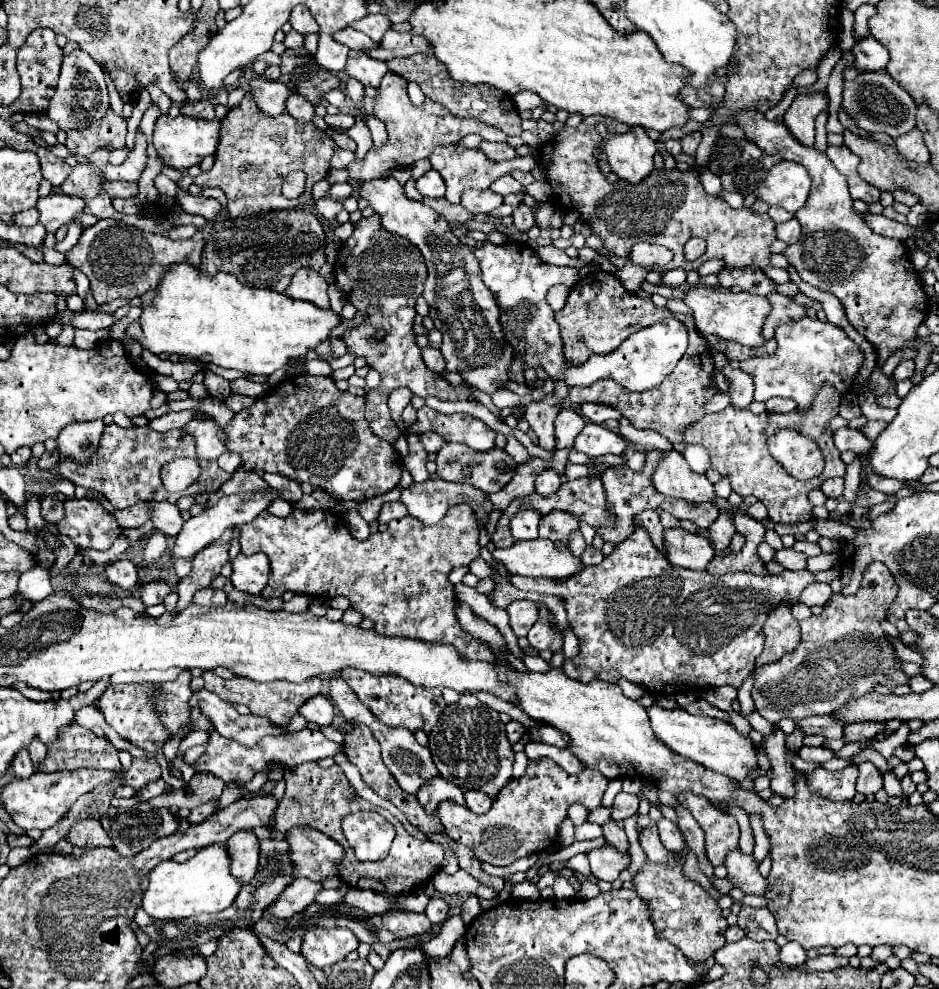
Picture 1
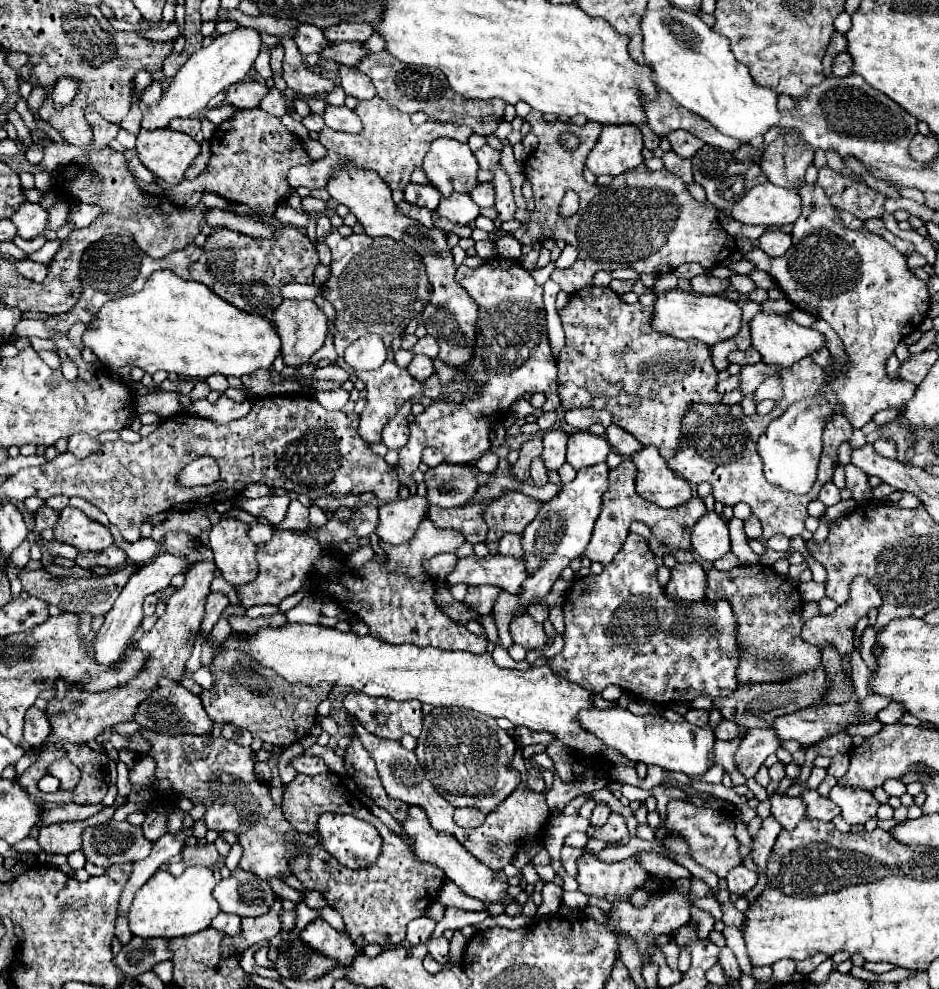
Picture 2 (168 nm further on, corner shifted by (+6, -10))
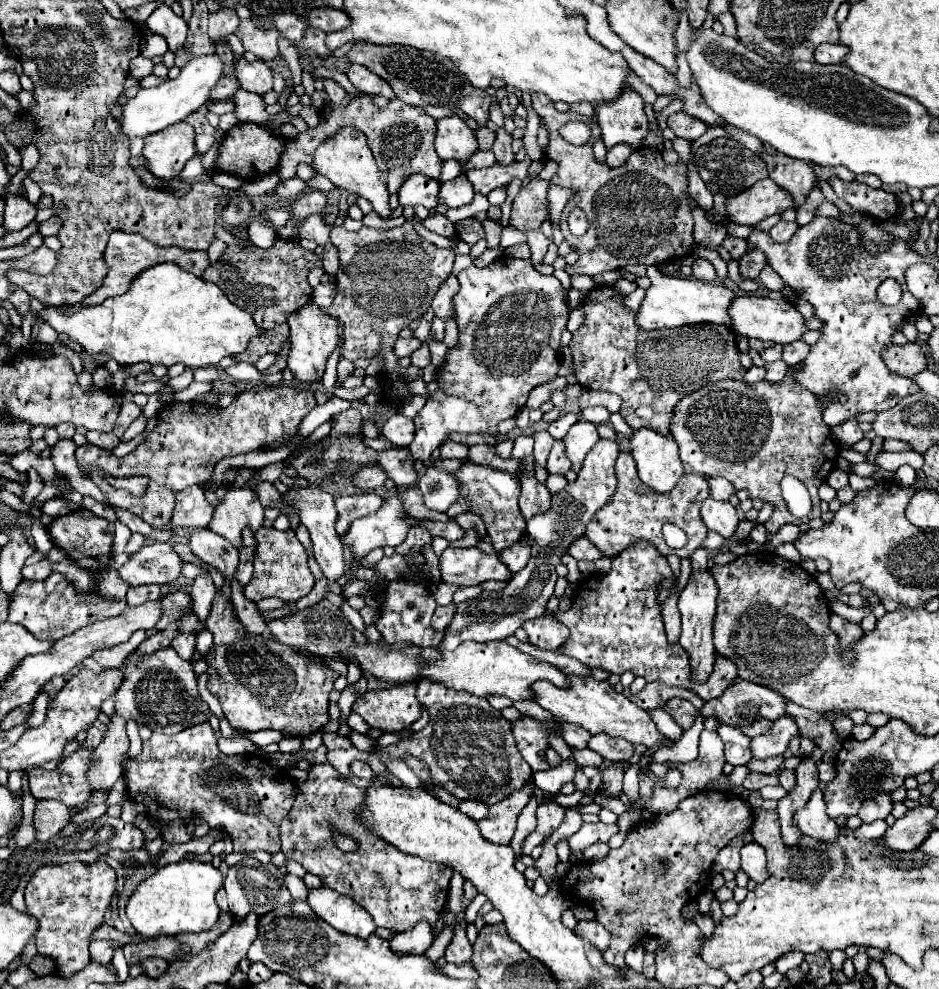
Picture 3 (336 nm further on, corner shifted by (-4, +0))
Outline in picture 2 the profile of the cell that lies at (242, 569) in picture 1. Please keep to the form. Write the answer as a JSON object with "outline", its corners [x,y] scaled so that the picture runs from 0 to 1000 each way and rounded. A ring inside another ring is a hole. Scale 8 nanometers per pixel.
{"outline":[[[234,525],[224,537],[228,569],[236,583],[249,594],[268,589],[275,583],[275,571],[271,565],[273,551],[264,545],[262,537],[264,531],[253,525]]]}

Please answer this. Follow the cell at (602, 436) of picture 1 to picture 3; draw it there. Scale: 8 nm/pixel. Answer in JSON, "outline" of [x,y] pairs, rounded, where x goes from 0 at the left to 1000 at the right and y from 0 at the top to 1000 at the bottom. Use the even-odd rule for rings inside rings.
{"outline":[[[616,426],[607,432],[607,436],[601,440],[601,456],[603,462],[609,468],[620,468],[624,458],[630,454],[630,450],[635,450],[635,446],[639,444],[635,430],[628,426]]]}

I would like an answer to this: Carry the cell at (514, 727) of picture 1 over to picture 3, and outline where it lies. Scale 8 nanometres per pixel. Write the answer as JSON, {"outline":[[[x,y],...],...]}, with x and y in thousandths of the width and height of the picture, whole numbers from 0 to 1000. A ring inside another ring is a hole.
{"outline":[[[596,733],[599,735],[599,745],[607,755],[613,757],[624,757],[628,749],[628,741],[622,741],[622,737],[613,737],[613,733]]]}

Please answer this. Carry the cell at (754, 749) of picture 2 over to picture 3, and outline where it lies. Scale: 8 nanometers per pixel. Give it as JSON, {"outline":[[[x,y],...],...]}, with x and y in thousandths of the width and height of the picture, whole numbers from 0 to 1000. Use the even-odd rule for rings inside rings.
{"outline":[[[767,733],[763,737],[763,741],[767,743],[767,747],[771,751],[771,767],[773,767],[773,771],[777,771],[777,774],[794,774],[794,769],[801,767],[801,763],[797,761],[799,745],[794,745],[788,737]]]}

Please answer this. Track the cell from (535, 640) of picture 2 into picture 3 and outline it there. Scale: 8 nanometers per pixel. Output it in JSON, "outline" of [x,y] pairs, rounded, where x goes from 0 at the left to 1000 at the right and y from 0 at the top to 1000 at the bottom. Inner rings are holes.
{"outline":[[[579,622],[579,624],[573,624],[571,628],[562,628],[562,632],[556,632],[556,634],[560,636],[564,650],[575,656],[592,658],[605,646],[605,634],[592,628],[588,622]]]}

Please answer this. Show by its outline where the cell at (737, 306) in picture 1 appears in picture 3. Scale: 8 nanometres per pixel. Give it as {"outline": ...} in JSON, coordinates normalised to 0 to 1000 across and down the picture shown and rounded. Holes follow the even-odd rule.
{"outline":[[[690,270],[690,282],[694,284],[688,292],[684,308],[677,316],[677,329],[682,333],[707,333],[707,331],[726,331],[739,327],[765,327],[780,329],[775,325],[775,306],[784,298],[780,292],[765,286],[750,286],[743,282],[724,282],[711,280],[701,274],[701,270]]]}

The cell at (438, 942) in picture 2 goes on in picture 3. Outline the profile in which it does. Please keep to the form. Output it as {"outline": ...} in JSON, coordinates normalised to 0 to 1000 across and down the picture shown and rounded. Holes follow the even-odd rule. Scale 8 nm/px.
{"outline":[[[494,937],[486,939],[473,968],[477,974],[498,974],[503,970],[503,953],[498,951]]]}

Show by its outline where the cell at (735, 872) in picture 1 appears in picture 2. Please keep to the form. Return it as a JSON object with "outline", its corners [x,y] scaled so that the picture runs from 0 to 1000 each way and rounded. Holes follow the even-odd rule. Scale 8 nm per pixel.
{"outline":[[[790,875],[790,877],[782,877],[782,881],[777,881],[777,885],[773,887],[773,893],[775,893],[775,899],[780,905],[792,907],[794,903],[799,903],[805,897],[807,885]]]}

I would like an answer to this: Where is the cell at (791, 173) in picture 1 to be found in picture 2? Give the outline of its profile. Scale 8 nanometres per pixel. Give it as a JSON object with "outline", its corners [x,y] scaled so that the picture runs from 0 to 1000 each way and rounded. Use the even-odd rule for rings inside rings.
{"outline":[[[812,185],[801,189],[782,209],[780,221],[792,228],[824,228],[833,230],[846,225],[854,217],[854,203],[850,193],[829,189],[824,185]]]}

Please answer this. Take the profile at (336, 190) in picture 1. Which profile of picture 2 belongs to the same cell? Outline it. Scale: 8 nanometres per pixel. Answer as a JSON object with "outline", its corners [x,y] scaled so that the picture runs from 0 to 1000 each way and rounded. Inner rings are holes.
{"outline":[[[326,199],[326,201],[322,201],[322,209],[328,215],[343,215],[343,213],[347,213],[347,203],[341,203],[337,199]]]}

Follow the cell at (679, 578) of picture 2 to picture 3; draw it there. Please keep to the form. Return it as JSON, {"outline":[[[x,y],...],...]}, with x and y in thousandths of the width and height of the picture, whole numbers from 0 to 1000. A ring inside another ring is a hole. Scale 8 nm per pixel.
{"outline":[[[743,577],[735,583],[731,596],[724,600],[722,606],[722,616],[726,622],[724,652],[731,656],[735,664],[735,685],[739,691],[750,691],[760,676],[763,656],[758,650],[758,630],[763,622],[763,602],[765,602],[765,594],[760,589],[760,583],[754,577]]]}

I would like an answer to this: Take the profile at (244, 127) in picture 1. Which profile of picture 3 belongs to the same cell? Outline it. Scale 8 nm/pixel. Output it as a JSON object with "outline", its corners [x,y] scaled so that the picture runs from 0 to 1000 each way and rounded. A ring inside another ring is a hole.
{"outline":[[[260,124],[256,128],[251,126],[241,134],[236,149],[234,149],[230,169],[226,173],[239,173],[239,175],[253,177],[262,183],[273,183],[279,177],[292,175],[296,171],[296,163],[298,163],[302,151],[305,151],[305,141],[294,139],[288,130],[283,130],[279,126],[271,126],[271,124]]]}

